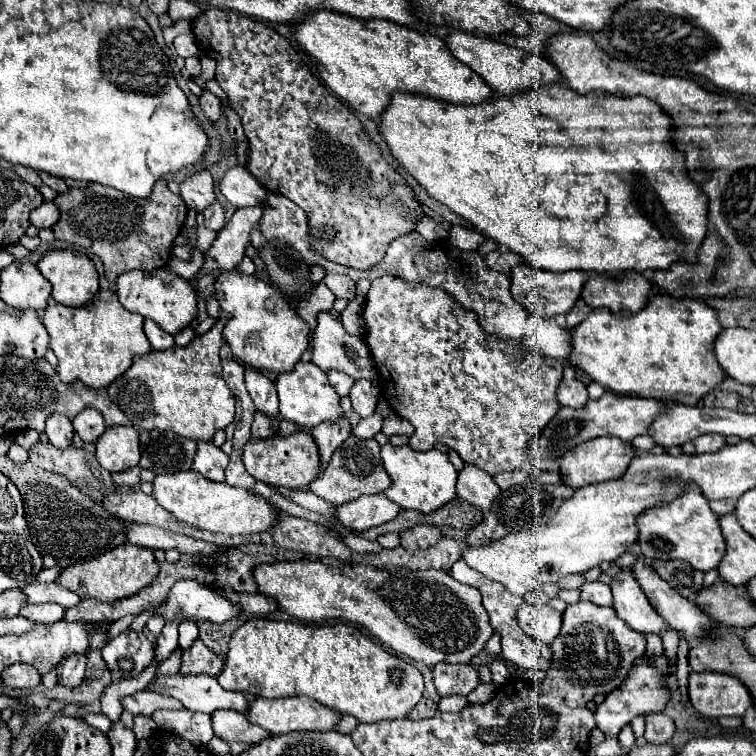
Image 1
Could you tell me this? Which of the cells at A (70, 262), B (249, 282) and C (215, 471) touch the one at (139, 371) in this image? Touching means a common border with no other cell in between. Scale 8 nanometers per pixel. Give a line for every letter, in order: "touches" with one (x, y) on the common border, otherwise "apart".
A: apart
B: touches (222, 332)
C: touches (204, 440)

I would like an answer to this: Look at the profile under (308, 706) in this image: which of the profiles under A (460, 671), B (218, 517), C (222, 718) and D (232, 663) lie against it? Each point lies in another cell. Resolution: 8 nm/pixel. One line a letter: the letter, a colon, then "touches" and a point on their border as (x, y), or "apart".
A: apart
B: apart
C: touches (257, 724)
D: touches (302, 695)

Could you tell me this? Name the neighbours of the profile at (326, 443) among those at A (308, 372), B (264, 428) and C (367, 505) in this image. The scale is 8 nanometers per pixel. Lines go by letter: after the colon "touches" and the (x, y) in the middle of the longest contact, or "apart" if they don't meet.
A: touches (325, 421)
B: apart
C: apart

